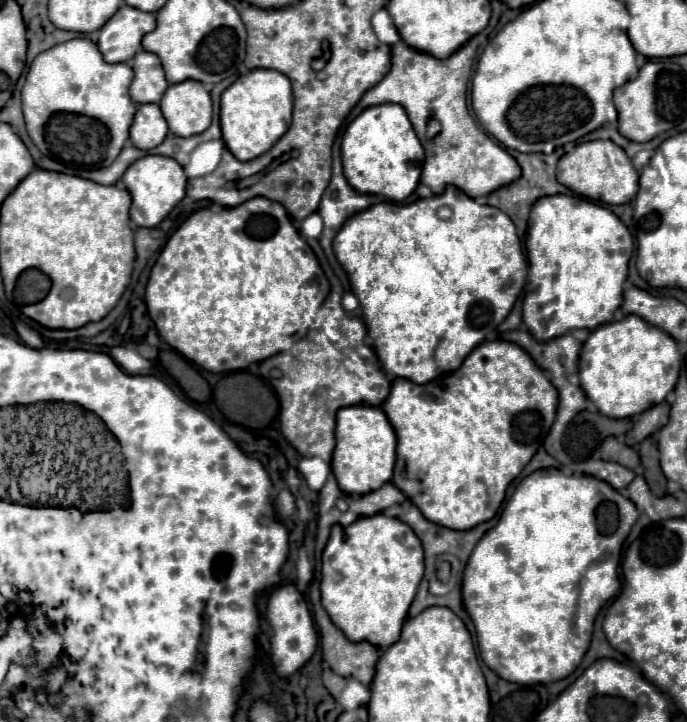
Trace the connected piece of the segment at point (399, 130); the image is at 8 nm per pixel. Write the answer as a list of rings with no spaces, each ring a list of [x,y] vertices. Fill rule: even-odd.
[[[392,102],[366,108],[350,122],[342,138],[342,166],[346,180],[362,194],[378,194],[392,202],[406,200],[418,186],[424,160],[424,148],[404,108]]]

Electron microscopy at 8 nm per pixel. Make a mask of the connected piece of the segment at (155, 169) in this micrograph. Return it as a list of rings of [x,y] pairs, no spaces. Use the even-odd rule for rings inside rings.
[[[148,154],[148,156],[136,160],[122,176],[124,186],[132,196],[130,220],[136,226],[146,226],[146,228],[154,228],[156,224],[160,224],[170,214],[170,210],[184,198],[186,180],[188,178],[186,178],[182,166],[174,158]]]

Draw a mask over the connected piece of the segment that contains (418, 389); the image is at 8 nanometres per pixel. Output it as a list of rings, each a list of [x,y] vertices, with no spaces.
[[[494,340],[494,342],[484,342],[484,344],[476,346],[466,356],[466,360],[462,362],[462,366],[458,370],[454,370],[434,382],[418,386],[406,378],[396,378],[386,402],[382,404],[382,410],[386,412],[386,416],[390,418],[390,424],[394,426],[394,430],[398,434],[398,458],[396,458],[392,482],[422,510],[422,514],[426,514],[426,518],[430,518],[430,522],[438,522],[440,526],[446,526],[452,530],[474,528],[474,526],[490,520],[498,512],[512,480],[520,476],[522,468],[530,462],[530,458],[536,454],[536,450],[544,444],[544,438],[556,416],[556,406],[558,406],[558,390],[554,388],[554,384],[544,376],[544,372],[536,366],[536,362],[518,344],[506,342],[506,340]]]

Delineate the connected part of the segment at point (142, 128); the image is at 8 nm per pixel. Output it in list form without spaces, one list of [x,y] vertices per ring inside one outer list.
[[[146,104],[138,106],[132,128],[130,128],[130,140],[140,150],[152,150],[156,148],[168,134],[168,124],[162,116],[162,110],[158,104]]]

